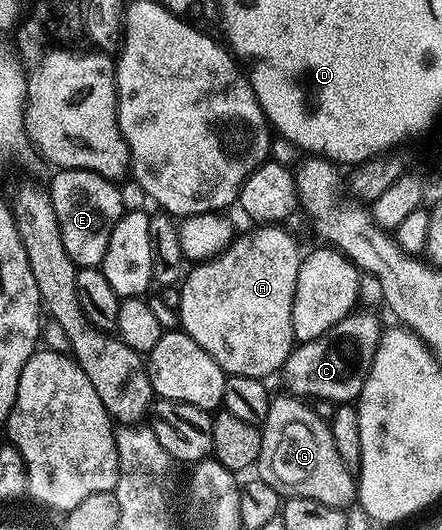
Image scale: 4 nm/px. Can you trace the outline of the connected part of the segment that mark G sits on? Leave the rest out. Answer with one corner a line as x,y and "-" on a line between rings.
289,392
275,393
268,416
262,421
262,443
256,463
257,477
272,484
278,493
292,498
307,498
342,510
355,501
358,493
356,474
340,460
332,440
330,423
313,410
309,401

